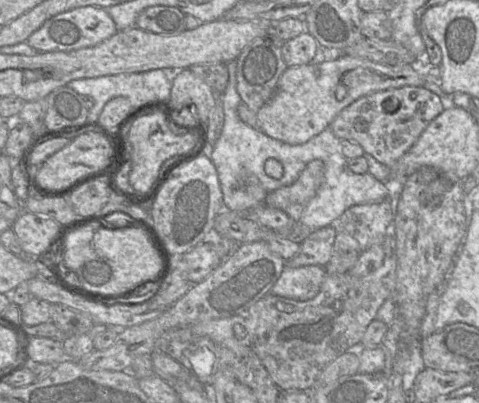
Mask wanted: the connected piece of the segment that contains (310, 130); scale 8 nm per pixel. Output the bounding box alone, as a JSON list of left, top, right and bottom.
[256,54,424,145]

